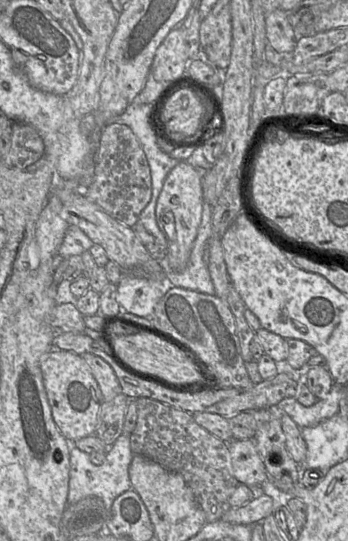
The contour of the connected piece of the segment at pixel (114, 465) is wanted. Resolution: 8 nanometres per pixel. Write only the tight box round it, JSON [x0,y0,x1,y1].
[68,433,133,510]

